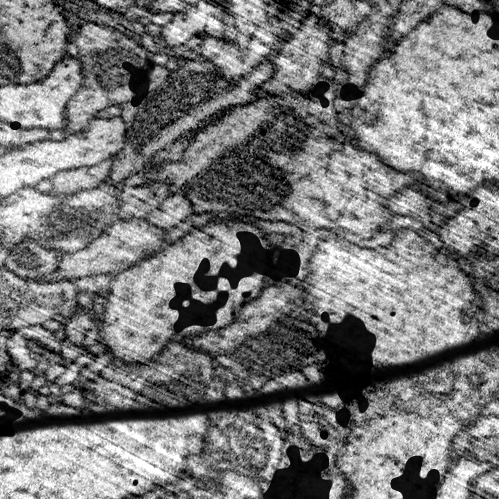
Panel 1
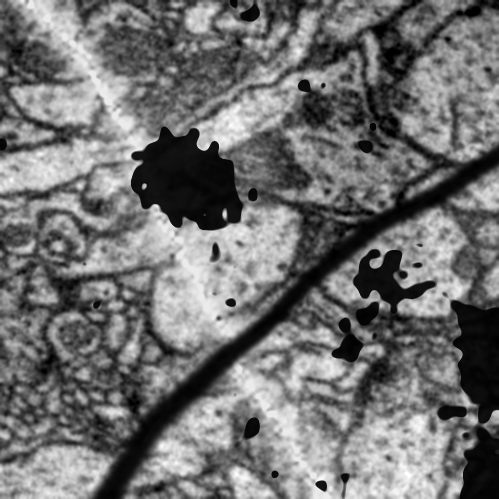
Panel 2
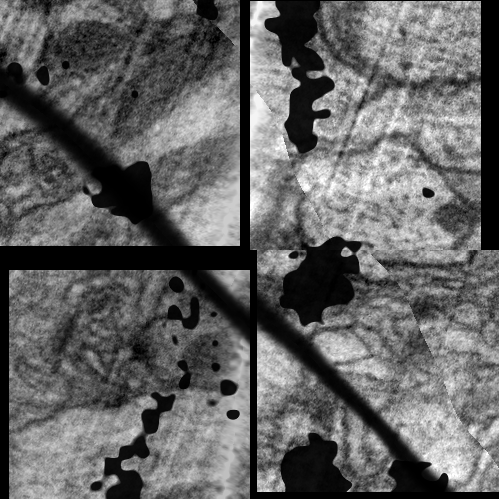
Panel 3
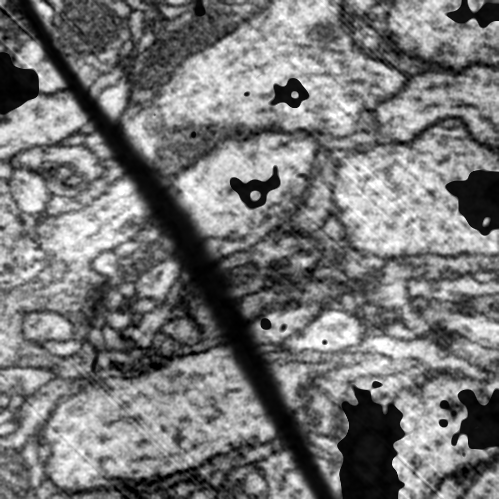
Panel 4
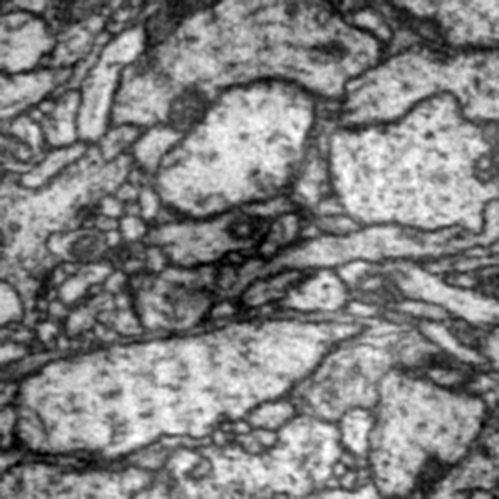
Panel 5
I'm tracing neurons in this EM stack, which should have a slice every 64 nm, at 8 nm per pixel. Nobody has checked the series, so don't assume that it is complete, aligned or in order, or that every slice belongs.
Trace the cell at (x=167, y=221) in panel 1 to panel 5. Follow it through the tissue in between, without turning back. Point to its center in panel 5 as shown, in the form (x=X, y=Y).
(x=148, y=149)

